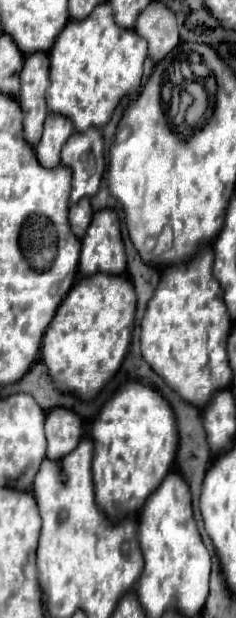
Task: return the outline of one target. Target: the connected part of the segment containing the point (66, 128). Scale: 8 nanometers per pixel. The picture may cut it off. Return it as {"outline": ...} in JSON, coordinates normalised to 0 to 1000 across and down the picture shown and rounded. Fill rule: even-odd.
{"outline":[[[208,181],[182,220],[174,220],[165,233],[148,236],[157,259],[191,272],[242,269],[250,265],[250,246],[258,246],[267,233],[284,230],[284,223],[301,217],[309,217],[309,197],[284,188],[267,188],[267,184]]]}

